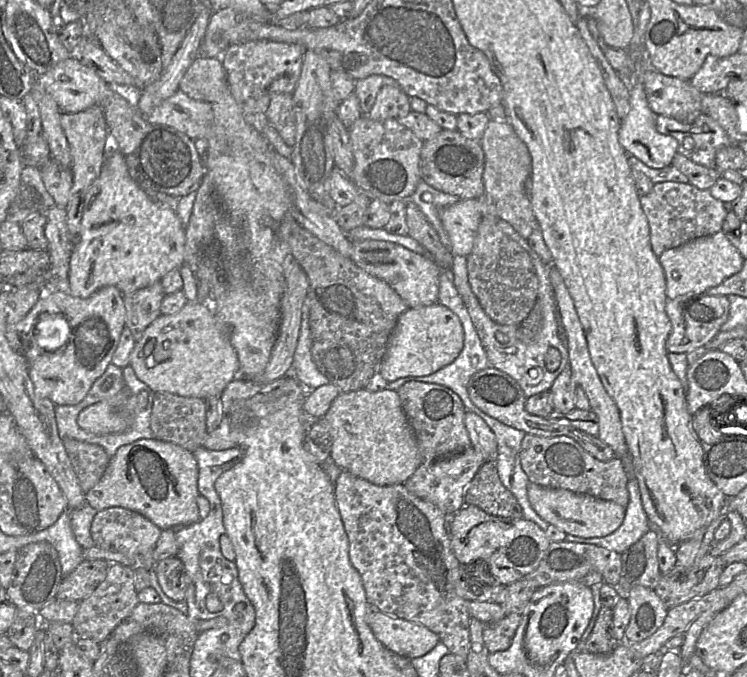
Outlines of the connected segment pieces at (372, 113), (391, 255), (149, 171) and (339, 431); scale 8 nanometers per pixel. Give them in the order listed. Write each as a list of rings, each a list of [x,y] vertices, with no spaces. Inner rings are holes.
[[[386,85],[379,91],[367,116],[372,120],[382,121],[402,118],[410,111],[410,97],[400,86]]]
[[[363,240],[351,242],[350,258],[370,275],[385,281],[405,301],[408,308],[438,302],[441,269],[429,255],[413,252],[393,242]]]
[[[148,123],[134,155],[141,173],[158,193],[178,198],[187,196],[199,189],[206,174],[204,160],[195,142],[185,133],[169,126]]]
[[[394,390],[341,393],[322,419],[332,440],[330,461],[357,477],[376,485],[404,484],[421,465],[415,434]]]

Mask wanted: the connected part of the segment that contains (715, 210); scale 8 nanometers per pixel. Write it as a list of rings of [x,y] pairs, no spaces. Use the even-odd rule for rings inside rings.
[[[656,183],[650,193],[640,196],[641,207],[650,227],[651,247],[656,256],[697,238],[722,230],[731,206],[715,199],[709,190],[700,190],[689,183]]]

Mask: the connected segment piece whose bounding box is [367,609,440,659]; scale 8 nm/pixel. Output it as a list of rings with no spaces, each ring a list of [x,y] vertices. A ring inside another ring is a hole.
[[[376,609],[369,611],[367,621],[376,639],[386,649],[408,659],[424,656],[440,642],[438,635],[427,627],[416,622],[390,616]]]

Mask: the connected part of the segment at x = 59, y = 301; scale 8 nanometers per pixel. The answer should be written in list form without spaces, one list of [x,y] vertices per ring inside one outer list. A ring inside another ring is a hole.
[[[106,286],[88,298],[72,296],[67,290],[47,291],[27,315],[16,324],[22,342],[22,355],[26,358],[29,376],[34,384],[38,396],[48,398],[57,405],[76,405],[81,402],[89,392],[93,383],[100,378],[112,361],[118,347],[121,334],[126,326],[126,307],[124,295],[115,286]],[[46,317],[62,317],[68,324],[68,339],[57,349],[49,350],[39,344],[39,337],[34,334],[37,322],[45,321]]]

